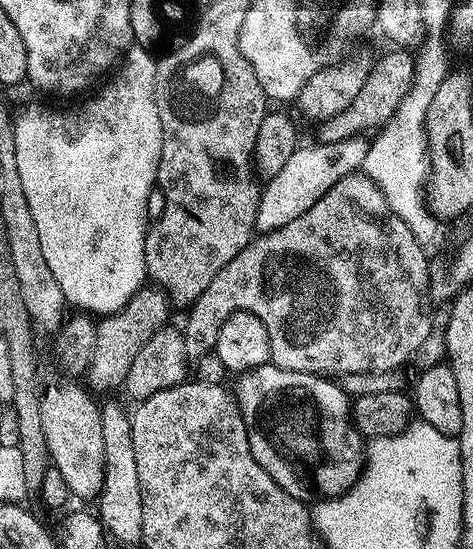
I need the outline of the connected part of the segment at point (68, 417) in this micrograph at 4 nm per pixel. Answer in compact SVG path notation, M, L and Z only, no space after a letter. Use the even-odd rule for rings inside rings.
M48 384L43 391L41 423L45 426L45 443L49 443L52 466L61 471L72 498L94 502L105 483L105 442L101 436L103 410L82 384L63 384L67 385Z

